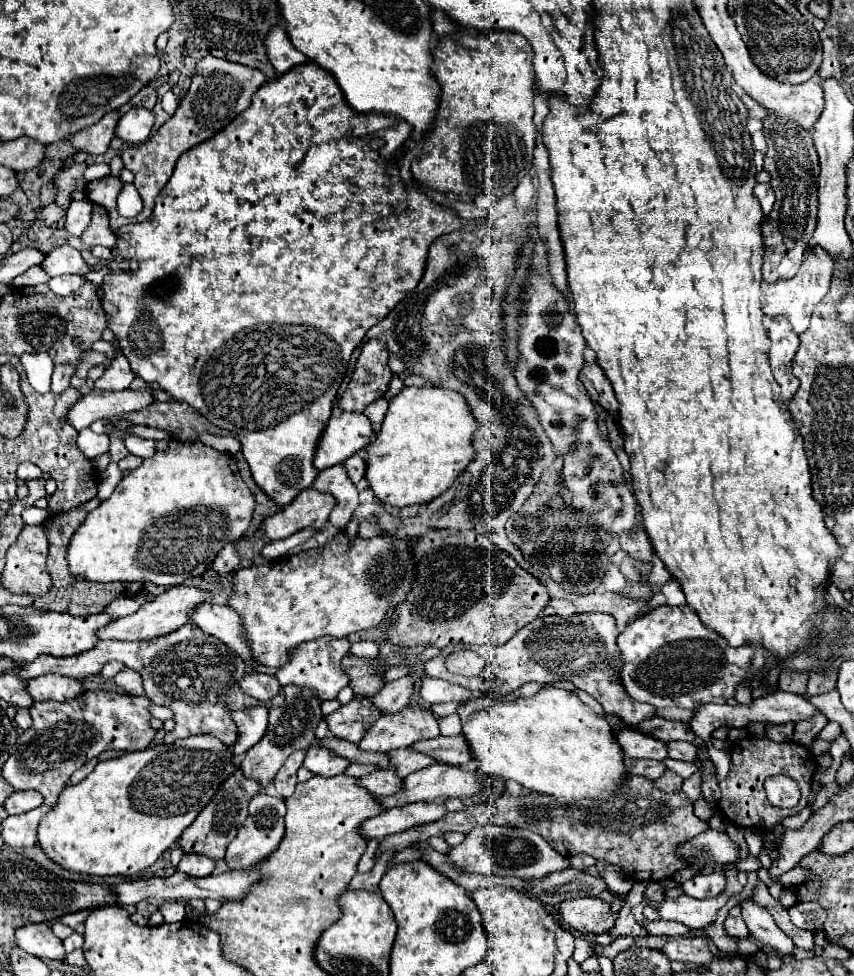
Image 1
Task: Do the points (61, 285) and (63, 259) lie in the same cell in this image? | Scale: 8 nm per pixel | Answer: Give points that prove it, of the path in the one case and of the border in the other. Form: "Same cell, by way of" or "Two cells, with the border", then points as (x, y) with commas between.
Two cells, with the border (50, 277), (57, 277), (66, 274), (85, 276)

